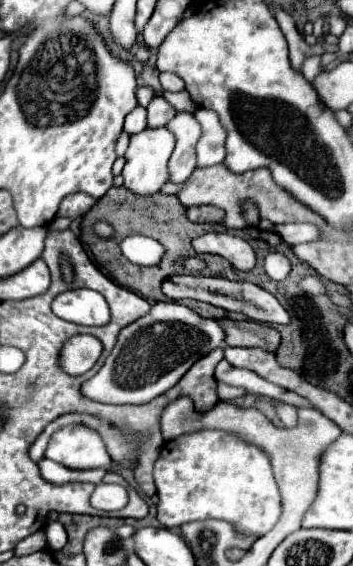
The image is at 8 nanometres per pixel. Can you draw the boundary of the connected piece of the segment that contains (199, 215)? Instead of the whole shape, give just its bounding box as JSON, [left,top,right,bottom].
[188,206,222,222]

